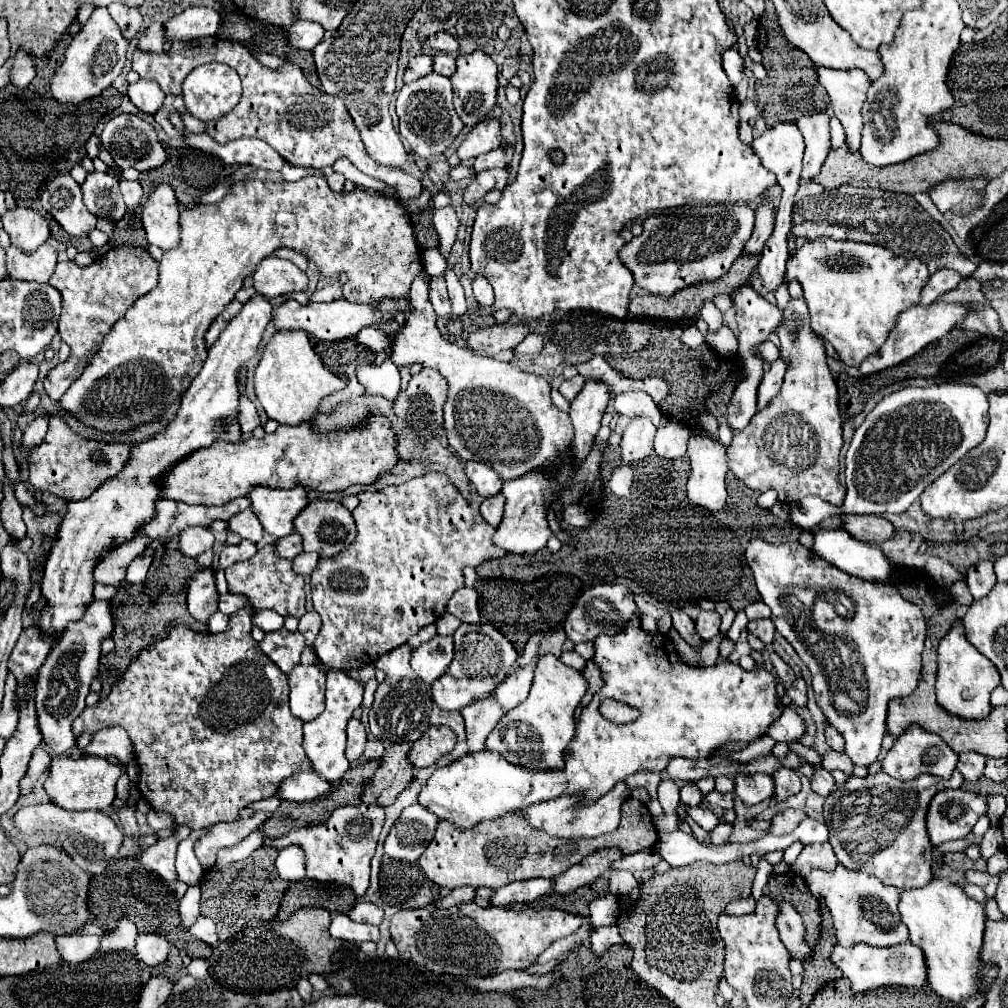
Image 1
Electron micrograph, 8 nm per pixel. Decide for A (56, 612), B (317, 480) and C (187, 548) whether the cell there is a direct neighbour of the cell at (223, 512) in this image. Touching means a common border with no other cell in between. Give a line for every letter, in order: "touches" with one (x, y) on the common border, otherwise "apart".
A: touches (147, 519)
B: touches (202, 504)
C: touches (194, 526)

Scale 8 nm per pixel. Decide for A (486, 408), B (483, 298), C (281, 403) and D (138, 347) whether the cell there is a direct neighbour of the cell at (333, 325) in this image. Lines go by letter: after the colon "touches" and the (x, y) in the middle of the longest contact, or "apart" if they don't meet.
A: touches (410, 306)
B: apart
C: touches (294, 330)
D: touches (378, 304)

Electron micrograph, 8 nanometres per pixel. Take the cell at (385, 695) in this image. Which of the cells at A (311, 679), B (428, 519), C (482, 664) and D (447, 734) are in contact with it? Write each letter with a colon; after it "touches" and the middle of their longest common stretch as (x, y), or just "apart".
A: apart
B: touches (389, 651)
C: touches (430, 693)
D: touches (421, 735)

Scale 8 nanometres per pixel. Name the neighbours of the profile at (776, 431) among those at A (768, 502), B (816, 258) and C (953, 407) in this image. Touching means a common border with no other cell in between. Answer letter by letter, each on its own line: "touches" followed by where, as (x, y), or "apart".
A: touches (772, 489)
B: touches (810, 316)
C: touches (845, 495)

